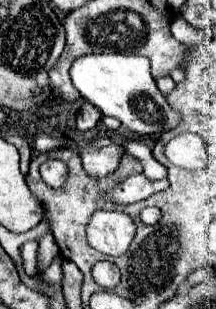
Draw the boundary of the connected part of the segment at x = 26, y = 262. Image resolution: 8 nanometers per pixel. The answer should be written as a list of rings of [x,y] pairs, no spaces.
[[[35,240],[31,242],[25,242],[21,246],[21,256],[23,256],[23,266],[25,266],[25,272],[29,276],[33,276],[37,272],[37,248],[39,244]]]

